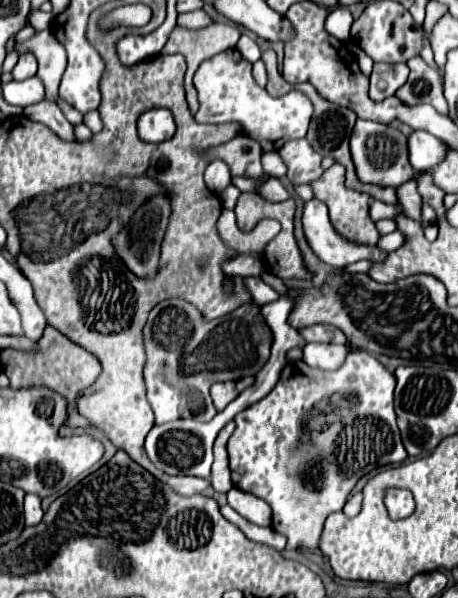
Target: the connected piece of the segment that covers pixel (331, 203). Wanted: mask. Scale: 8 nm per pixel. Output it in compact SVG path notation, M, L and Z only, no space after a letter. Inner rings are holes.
M331 165L317 181L311 183L315 199L323 201L329 209L329 219L333 229L347 241L351 243L361 243L361 245L375 245L375 223L369 217L369 203L371 197L363 195L359 191L351 191L345 187L345 167L343 165Z

